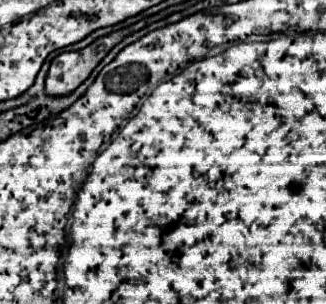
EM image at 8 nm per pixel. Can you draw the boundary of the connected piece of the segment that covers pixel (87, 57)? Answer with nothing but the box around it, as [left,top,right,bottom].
[45,30,125,96]

